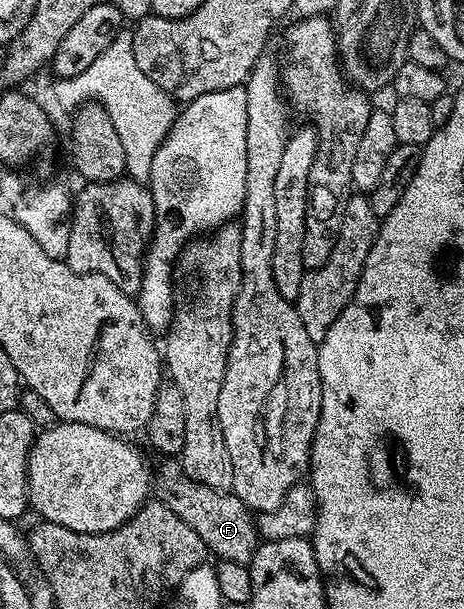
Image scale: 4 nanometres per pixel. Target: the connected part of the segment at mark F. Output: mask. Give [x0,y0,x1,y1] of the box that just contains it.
[151,459,259,565]

